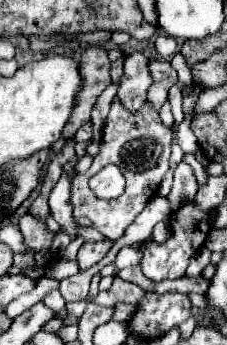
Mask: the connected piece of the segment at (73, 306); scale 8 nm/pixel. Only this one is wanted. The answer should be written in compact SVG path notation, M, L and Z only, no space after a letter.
M83 299L83 301L79 301L79 303L67 303L67 317L63 319L63 326L77 324L79 317L81 317L83 311L85 311L85 305L87 305L87 303L89 303L87 299Z

